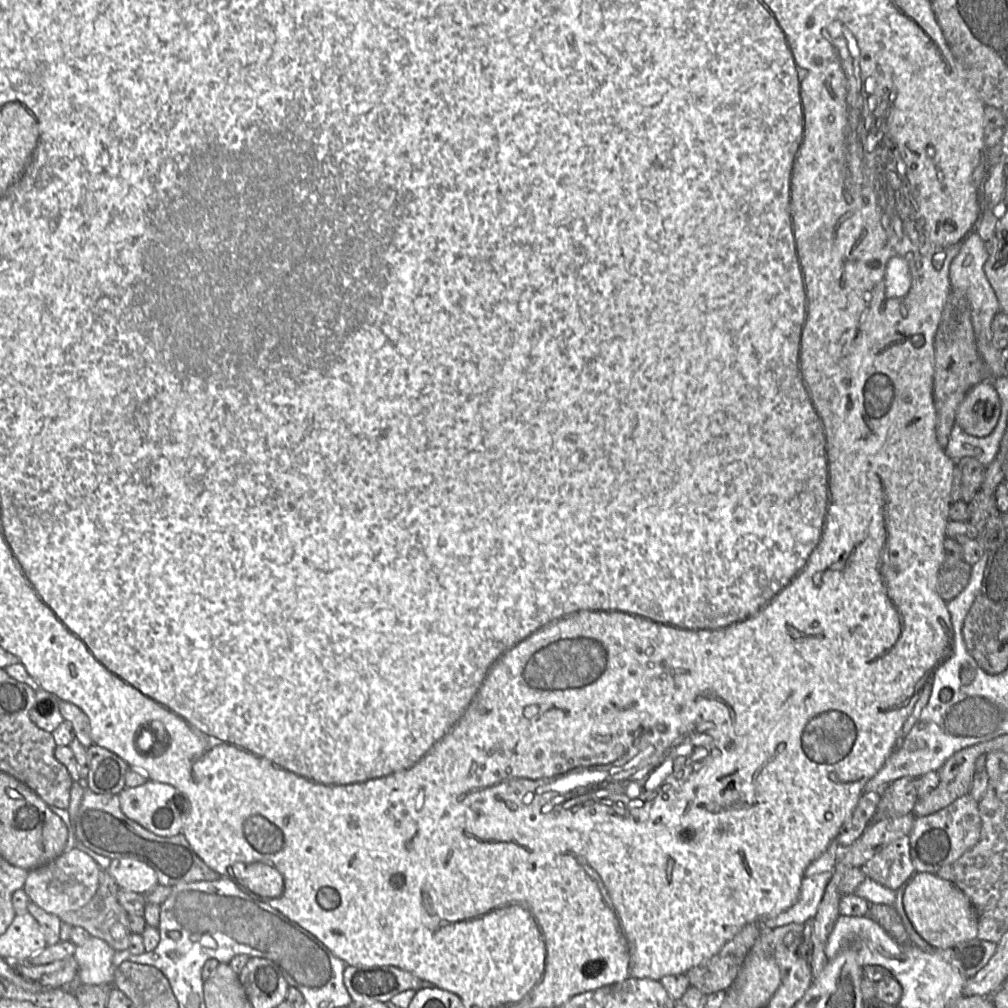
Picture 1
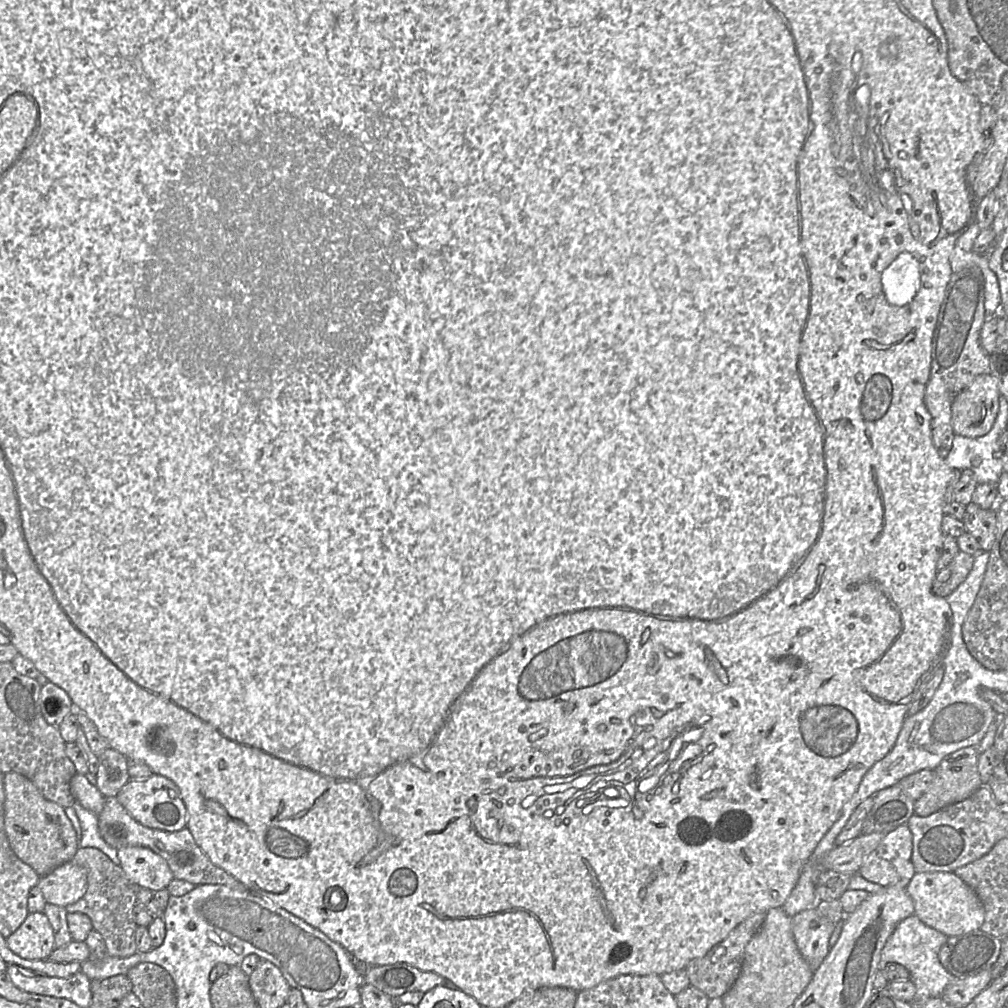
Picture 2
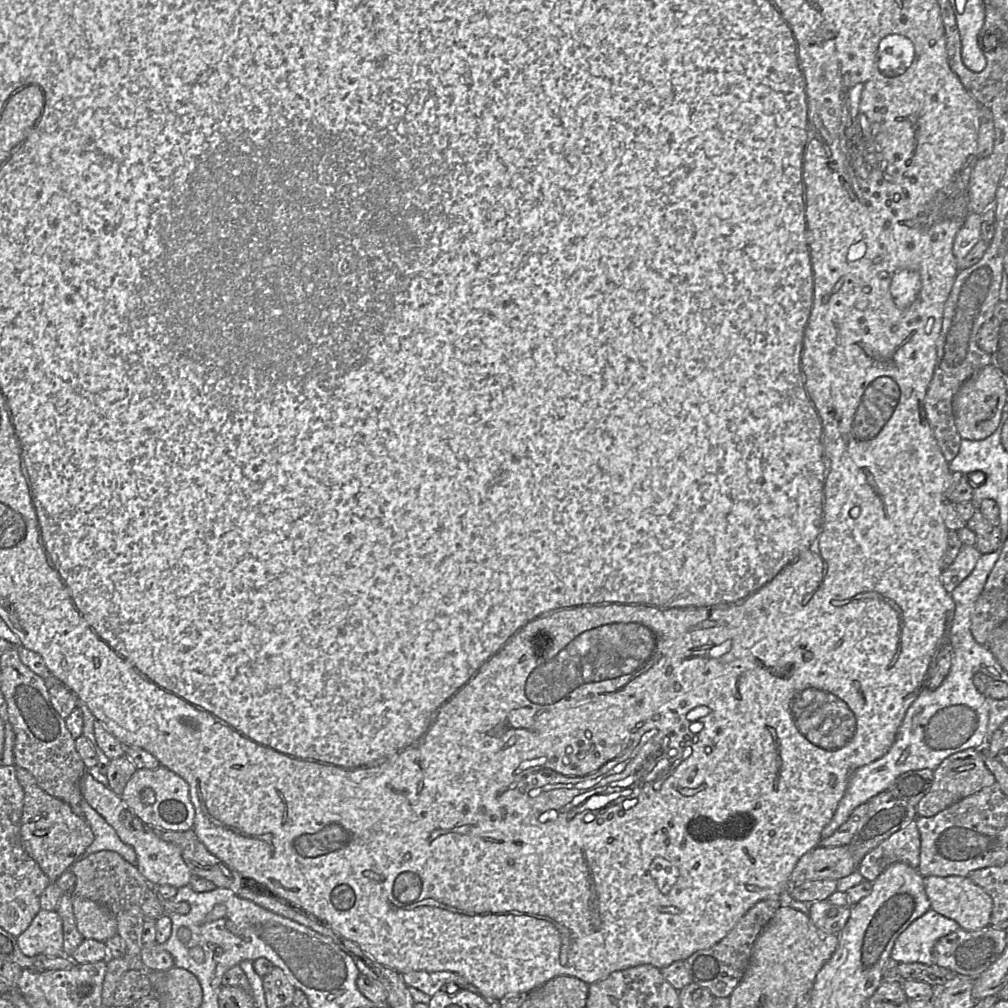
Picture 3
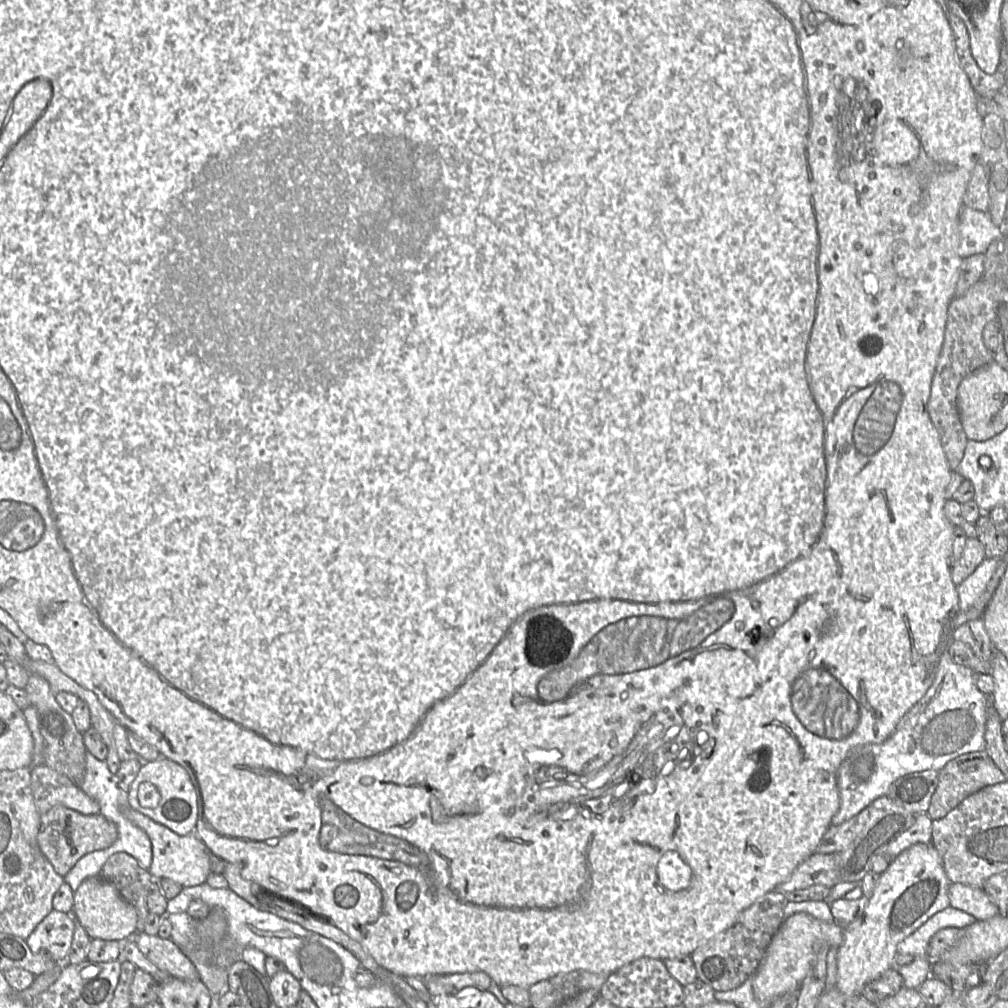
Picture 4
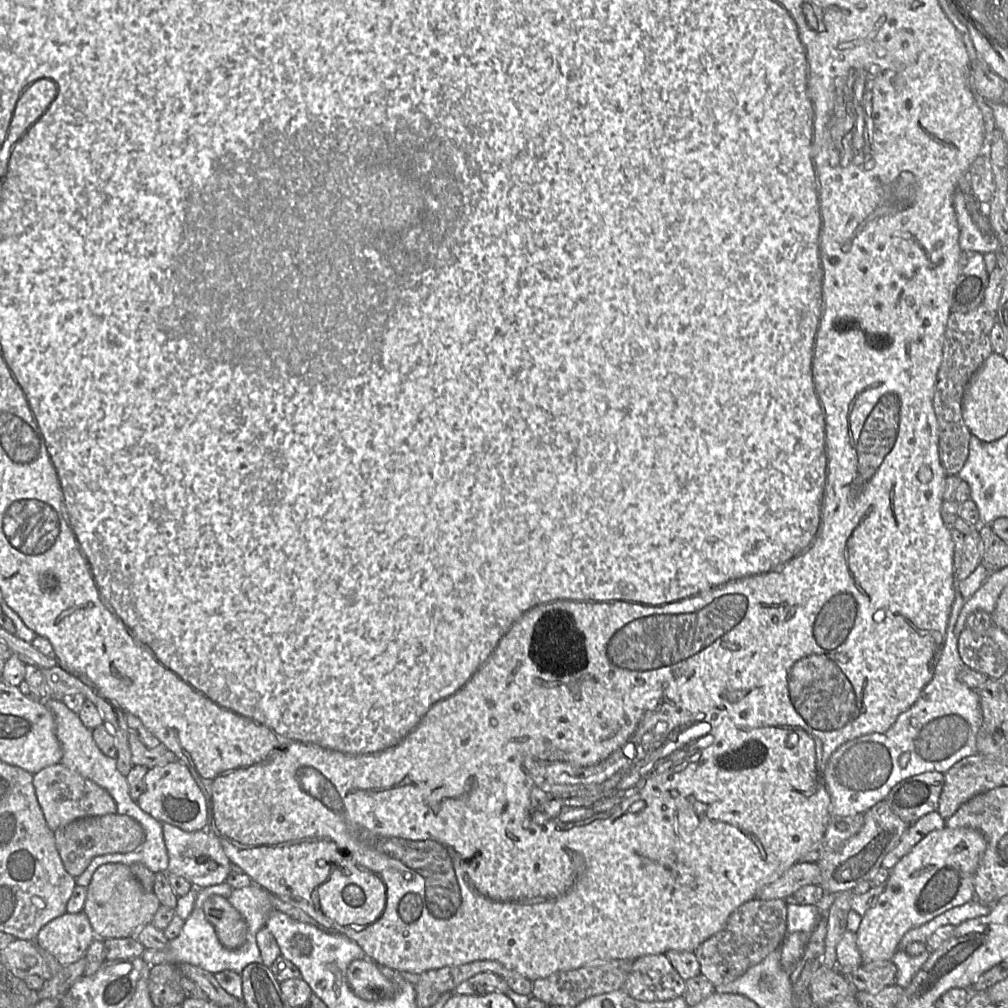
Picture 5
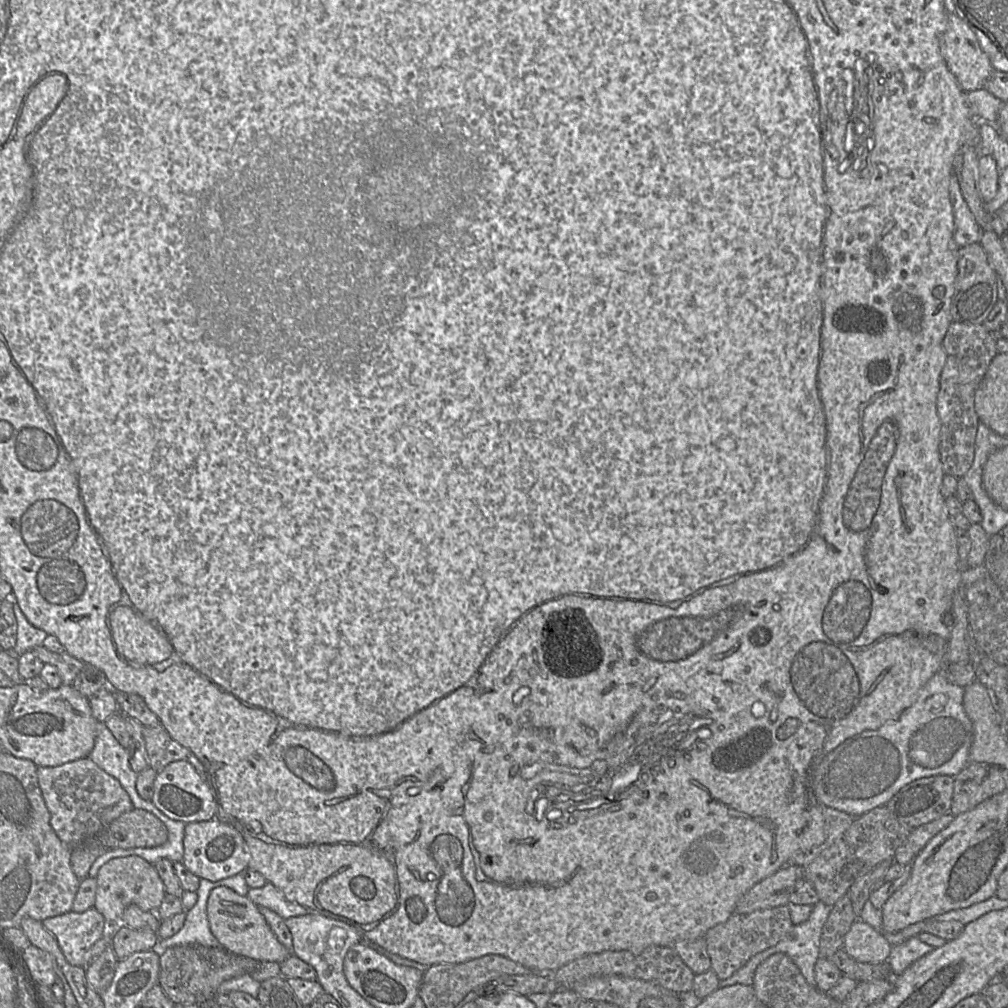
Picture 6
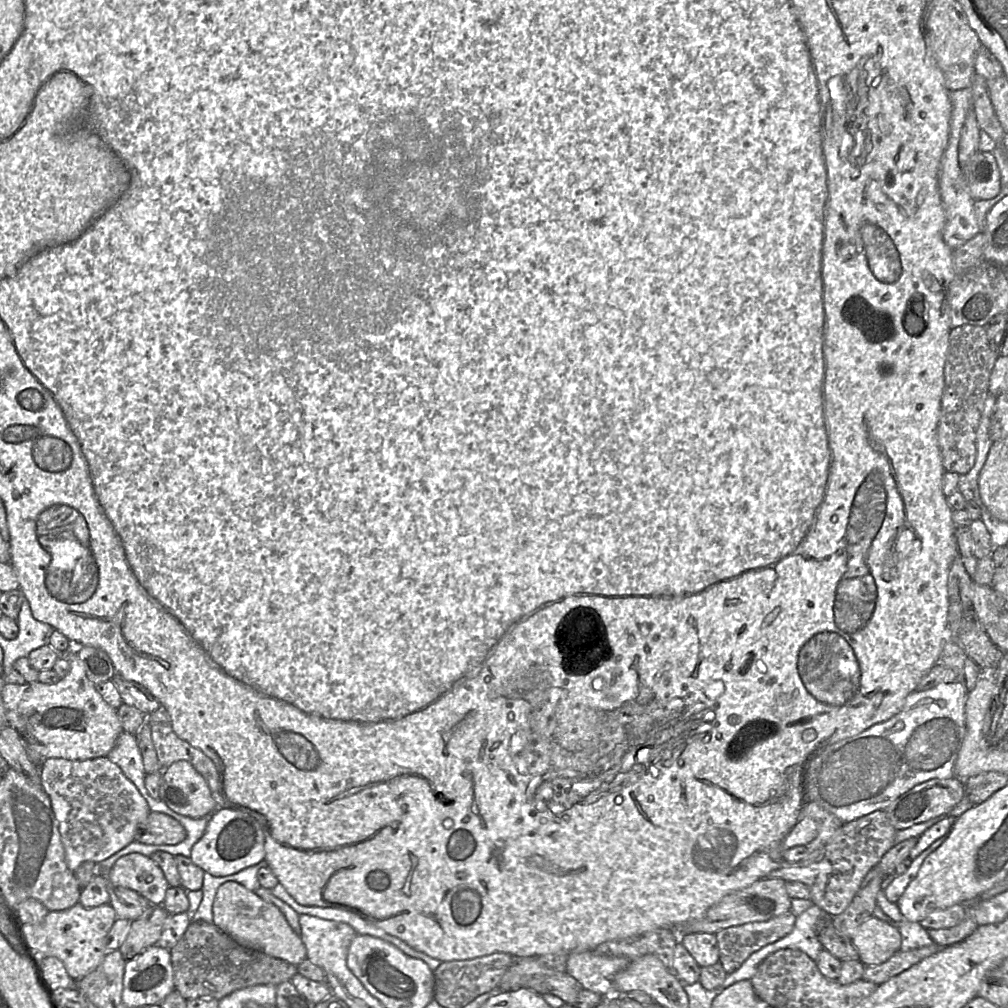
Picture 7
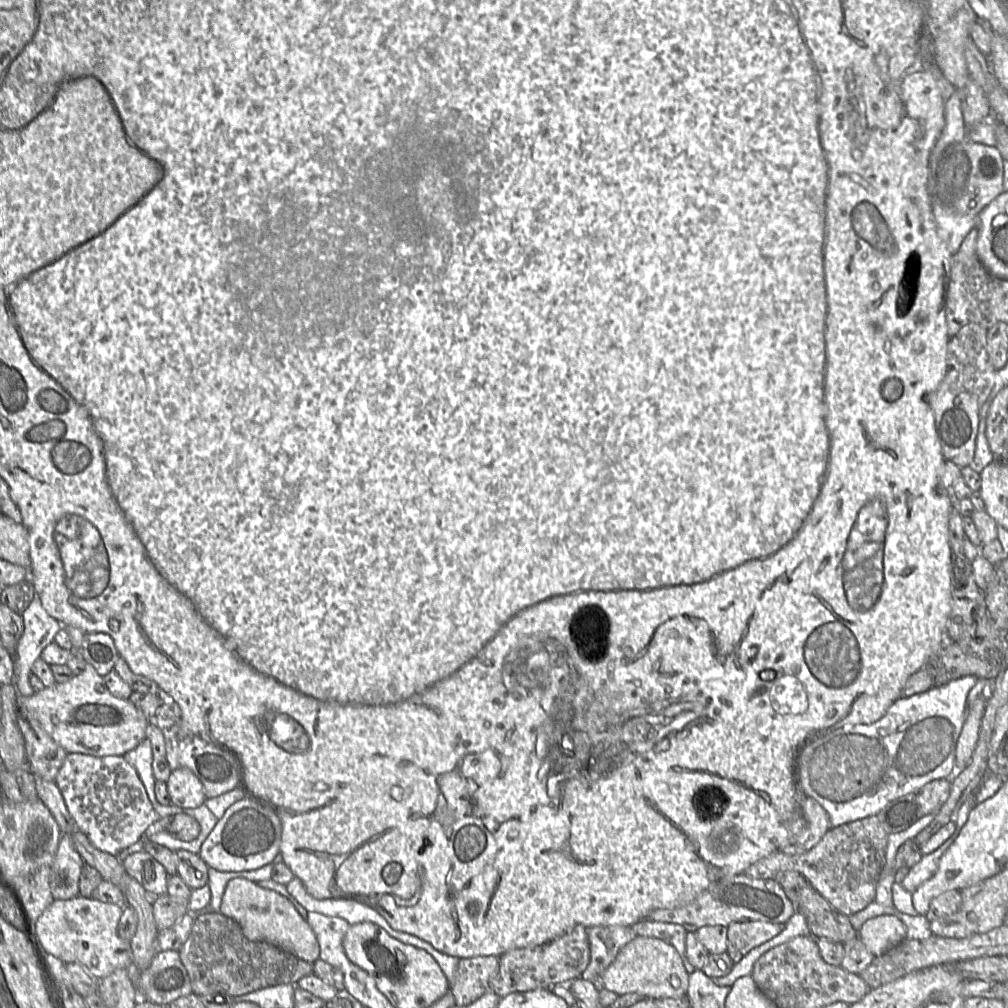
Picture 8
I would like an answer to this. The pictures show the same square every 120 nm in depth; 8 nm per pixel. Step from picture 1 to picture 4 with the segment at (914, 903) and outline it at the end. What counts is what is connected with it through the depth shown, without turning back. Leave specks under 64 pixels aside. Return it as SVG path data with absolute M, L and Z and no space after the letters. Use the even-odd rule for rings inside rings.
M951 883L948 896L950 907L974 916L977 921L988 920L999 915L998 907L983 888Z

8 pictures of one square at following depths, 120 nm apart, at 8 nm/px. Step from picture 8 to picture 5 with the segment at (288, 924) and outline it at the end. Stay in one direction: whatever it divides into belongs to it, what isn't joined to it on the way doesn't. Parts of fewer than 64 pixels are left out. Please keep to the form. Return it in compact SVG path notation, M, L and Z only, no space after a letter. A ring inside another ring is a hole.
M220 895L209 896L203 903L203 912L225 948L234 950L246 942L246 921L227 898Z

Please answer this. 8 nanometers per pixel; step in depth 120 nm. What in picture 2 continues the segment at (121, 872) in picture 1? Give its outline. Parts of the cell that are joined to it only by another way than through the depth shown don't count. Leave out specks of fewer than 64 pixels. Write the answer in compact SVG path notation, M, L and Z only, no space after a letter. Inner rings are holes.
M130 846L118 849L119 865L135 885L153 892L166 889L174 879L167 862L151 849Z

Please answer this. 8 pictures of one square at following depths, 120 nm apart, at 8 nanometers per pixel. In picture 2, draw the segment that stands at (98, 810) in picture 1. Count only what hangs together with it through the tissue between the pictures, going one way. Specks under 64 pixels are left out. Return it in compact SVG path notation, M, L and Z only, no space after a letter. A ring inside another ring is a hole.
M117 796L106 798L104 808L98 815L98 820L99 831L108 845L117 850L130 846L151 849L167 862L174 879L185 880L195 886L203 884L225 885L239 891L248 891L235 877L211 862L187 827L179 831L164 831L144 826L124 809Z

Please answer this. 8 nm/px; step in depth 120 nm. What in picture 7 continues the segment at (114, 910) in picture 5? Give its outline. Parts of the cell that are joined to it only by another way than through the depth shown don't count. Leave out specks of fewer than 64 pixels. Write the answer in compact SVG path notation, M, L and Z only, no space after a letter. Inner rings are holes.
M139 853L121 856L107 872L106 878L115 886L134 890L151 905L162 905L169 887L158 865Z

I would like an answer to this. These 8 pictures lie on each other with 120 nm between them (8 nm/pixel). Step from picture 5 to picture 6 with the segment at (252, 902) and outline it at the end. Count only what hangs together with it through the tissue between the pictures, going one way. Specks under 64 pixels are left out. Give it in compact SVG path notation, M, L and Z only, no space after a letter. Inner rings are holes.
M267 882L262 887L249 888L246 896L257 906L264 906L276 912L283 919L305 915L313 910L289 901L273 884Z

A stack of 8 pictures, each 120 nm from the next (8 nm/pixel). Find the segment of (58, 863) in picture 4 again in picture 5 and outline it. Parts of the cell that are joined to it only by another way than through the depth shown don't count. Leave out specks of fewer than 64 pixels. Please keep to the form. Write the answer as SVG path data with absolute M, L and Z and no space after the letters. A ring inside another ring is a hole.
M121 814L84 817L53 831L55 845L65 870L77 878L81 875L91 860L100 855L132 852L140 846L145 833L135 819Z

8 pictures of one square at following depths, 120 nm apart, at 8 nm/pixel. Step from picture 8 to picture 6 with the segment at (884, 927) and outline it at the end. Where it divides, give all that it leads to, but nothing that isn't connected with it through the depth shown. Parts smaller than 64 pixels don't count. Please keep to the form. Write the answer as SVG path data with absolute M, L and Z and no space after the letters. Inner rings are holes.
M857 919L845 935L842 948L856 961L878 964L887 961L892 946L881 930Z

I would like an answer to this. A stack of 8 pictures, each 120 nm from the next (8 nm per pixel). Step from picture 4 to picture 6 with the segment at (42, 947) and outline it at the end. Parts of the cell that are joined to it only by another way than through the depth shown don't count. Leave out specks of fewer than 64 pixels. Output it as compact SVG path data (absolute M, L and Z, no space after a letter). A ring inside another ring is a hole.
M94 907L84 912L67 912L42 921L57 940L66 961L83 966L84 955L101 937L109 932L109 924Z

